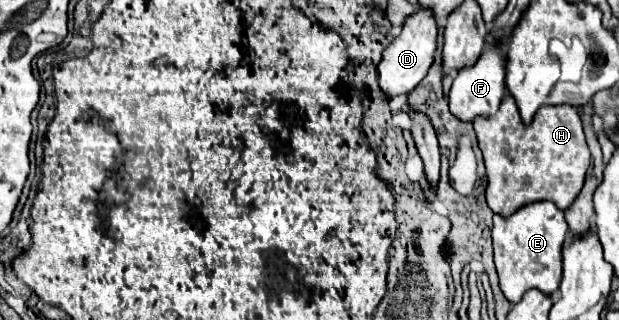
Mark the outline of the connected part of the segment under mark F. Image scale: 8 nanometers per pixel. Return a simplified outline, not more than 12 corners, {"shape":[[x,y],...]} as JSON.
{"shape":[[485,44],[459,72],[449,108],[461,122],[491,118],[505,96],[503,46]]}

